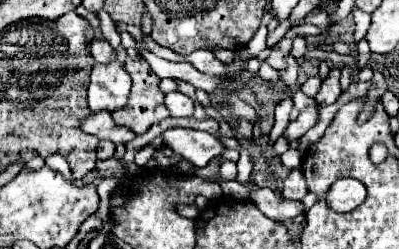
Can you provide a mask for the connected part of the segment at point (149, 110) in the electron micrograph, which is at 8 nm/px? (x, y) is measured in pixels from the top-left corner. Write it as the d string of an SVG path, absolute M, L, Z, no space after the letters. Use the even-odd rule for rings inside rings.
M127 58L125 70L133 78L131 94L127 106L121 110L115 110L111 116L117 124L135 130L137 136L145 134L153 124L161 122L169 116L169 110L163 102L163 92L159 90L159 78L151 72L149 64L143 58L131 60Z

